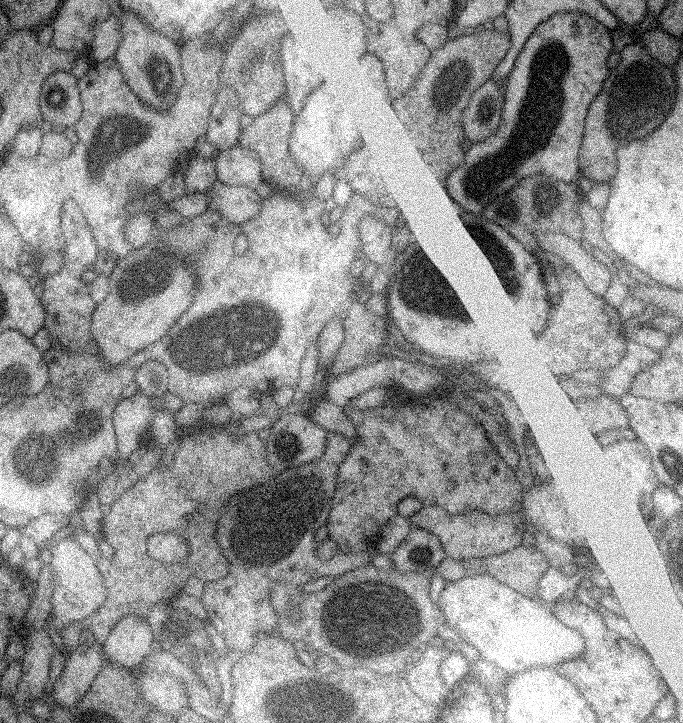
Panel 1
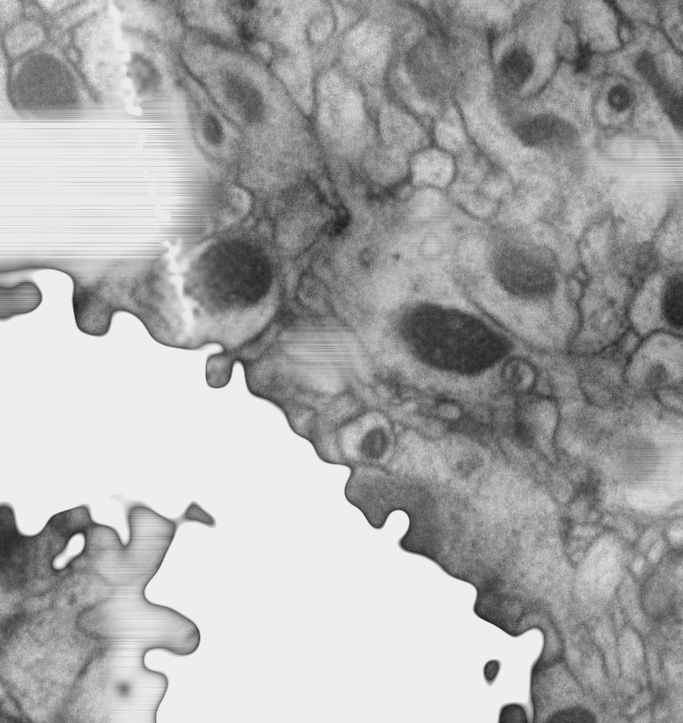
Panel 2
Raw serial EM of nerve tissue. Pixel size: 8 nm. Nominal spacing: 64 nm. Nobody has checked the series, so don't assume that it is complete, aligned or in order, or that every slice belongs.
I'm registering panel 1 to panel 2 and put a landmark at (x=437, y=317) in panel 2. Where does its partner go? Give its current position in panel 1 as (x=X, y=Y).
(x=233, y=317)

